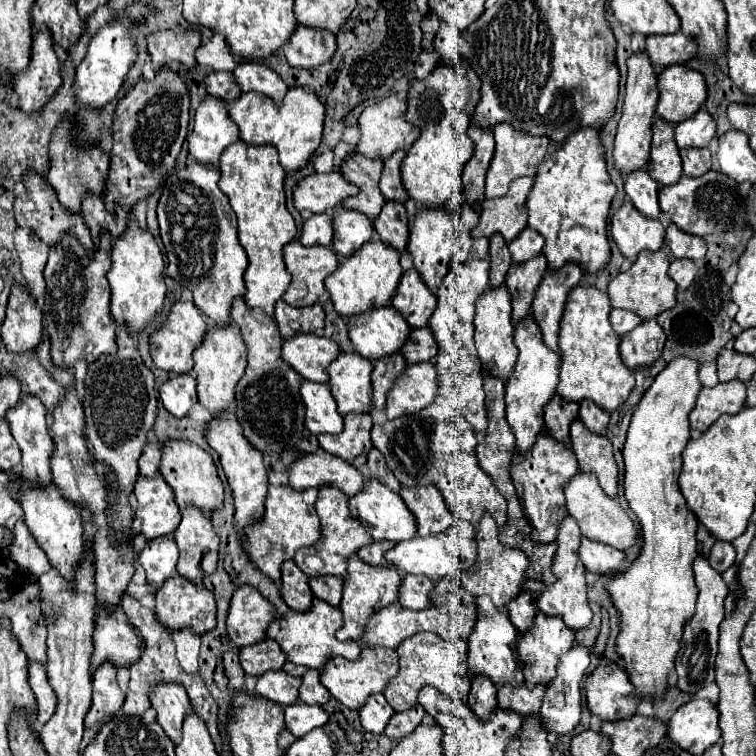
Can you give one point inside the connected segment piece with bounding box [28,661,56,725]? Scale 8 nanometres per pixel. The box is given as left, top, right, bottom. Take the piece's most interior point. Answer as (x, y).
(46, 698)

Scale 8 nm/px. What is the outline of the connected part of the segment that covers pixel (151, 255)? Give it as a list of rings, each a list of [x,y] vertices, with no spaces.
[[[128,217],[126,231],[112,243],[112,267],[108,271],[112,287],[112,315],[122,325],[130,325],[130,333],[142,331],[162,311],[166,285],[164,285],[164,259],[160,247],[148,229],[140,229],[138,221]]]

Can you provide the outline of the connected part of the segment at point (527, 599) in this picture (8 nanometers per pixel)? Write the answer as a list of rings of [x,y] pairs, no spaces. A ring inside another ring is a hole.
[[[528,579],[524,581],[524,593],[520,593],[520,597],[512,599],[506,605],[510,621],[516,625],[518,631],[528,631],[532,627],[534,615],[536,615],[536,597],[542,589],[544,589],[544,583],[536,579]]]

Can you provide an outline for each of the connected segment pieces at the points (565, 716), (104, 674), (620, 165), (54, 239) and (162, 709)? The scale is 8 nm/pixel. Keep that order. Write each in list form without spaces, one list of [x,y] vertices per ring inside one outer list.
[[[574,645],[574,649],[564,653],[564,657],[560,657],[560,665],[556,665],[556,677],[546,685],[546,695],[544,695],[544,701],[540,707],[542,725],[548,731],[554,731],[556,735],[564,735],[578,725],[580,705],[582,705],[580,683],[582,683],[582,677],[584,677],[584,671],[588,665],[590,665],[590,651],[584,649],[582,645]]]
[[[108,661],[108,665],[100,665],[100,669],[94,671],[94,697],[92,697],[92,707],[86,713],[86,727],[104,723],[104,719],[114,717],[124,703],[124,693],[120,691],[116,683],[116,671],[118,667]]]
[[[636,53],[628,59],[628,79],[626,79],[626,95],[622,105],[622,117],[618,121],[618,131],[614,137],[614,167],[620,173],[632,173],[636,169],[644,169],[650,157],[650,139],[652,139],[652,117],[658,103],[658,87],[656,87],[656,71],[648,61],[646,53]]]
[[[24,173],[22,185],[24,185],[24,191],[20,191],[16,195],[16,201],[14,201],[16,223],[20,227],[30,227],[48,245],[58,243],[60,241],[60,235],[64,235],[66,231],[72,231],[82,241],[82,245],[88,249],[88,253],[92,253],[94,243],[90,239],[90,229],[86,227],[82,215],[64,209],[64,205],[60,205],[58,197],[56,197],[56,191],[52,189],[52,185],[44,177],[40,177],[38,173]]]
[[[158,683],[150,691],[150,703],[156,709],[156,721],[162,725],[164,733],[174,741],[180,743],[182,735],[182,721],[188,715],[188,693],[180,683]]]

